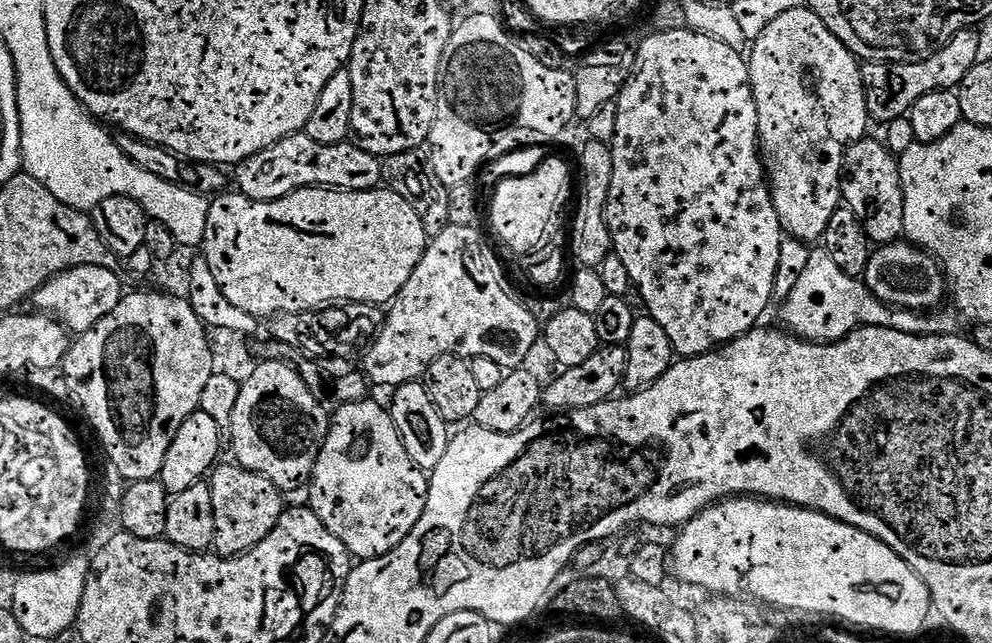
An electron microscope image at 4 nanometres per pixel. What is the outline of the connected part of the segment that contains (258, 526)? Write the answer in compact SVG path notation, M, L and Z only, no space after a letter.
M221 463L210 472L216 527L214 552L225 558L239 557L266 539L286 511L286 503L284 504L279 490L272 485L275 483L269 477L258 472L249 472L247 468L241 468L239 463L231 463Z

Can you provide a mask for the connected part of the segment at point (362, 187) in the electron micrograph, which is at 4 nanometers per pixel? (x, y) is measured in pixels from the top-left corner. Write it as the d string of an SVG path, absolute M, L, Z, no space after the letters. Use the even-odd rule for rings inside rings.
M307 135L287 136L274 146L246 158L235 169L239 195L249 196L251 200L281 200L299 188L330 188L338 192L370 192L379 189L382 184L379 156L372 156L366 150L352 142L342 144L319 144L308 139Z

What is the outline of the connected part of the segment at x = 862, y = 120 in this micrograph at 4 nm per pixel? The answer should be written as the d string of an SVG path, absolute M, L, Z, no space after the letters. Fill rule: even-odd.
M782 14L775 18L758 36L751 45L750 53L746 63L748 66L748 79L752 85L752 97L756 103L758 110L758 147L762 157L762 163L766 173L766 179L770 185L772 193L772 205L780 219L780 227L785 233L788 232L796 240L817 240L823 237L824 232L830 226L830 218L834 218L834 214L842 204L842 173L844 170L844 162L846 153L844 151L851 149L860 140L865 139L864 132L870 125L870 113L868 110L868 101L860 104L860 90L865 84L856 84L856 71L860 68L840 68L840 56L836 56L836 52L824 52L824 48L820 48L820 44L816 44L816 40L812 40L812 36L808 36L808 32L804 32L804 28L800 28L800 20L792 20L792 16Z

